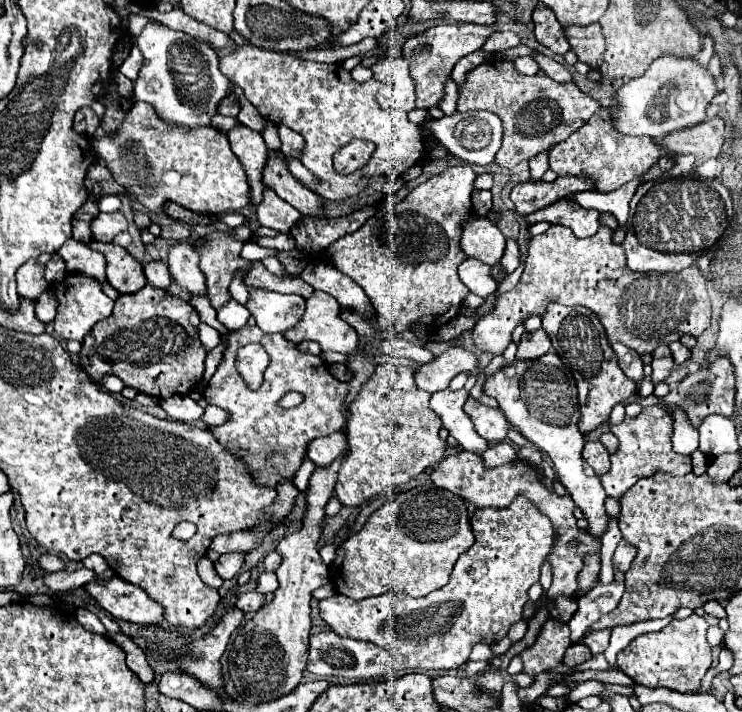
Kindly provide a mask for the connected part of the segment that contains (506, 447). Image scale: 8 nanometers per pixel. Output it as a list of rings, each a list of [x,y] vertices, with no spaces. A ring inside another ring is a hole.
[[[502,441],[502,443],[498,443],[498,445],[492,445],[492,447],[488,447],[488,449],[482,453],[482,461],[484,461],[486,469],[500,467],[500,465],[512,463],[512,461],[516,461],[516,459],[518,459],[516,449],[514,449],[510,443],[506,443],[506,441]]]

